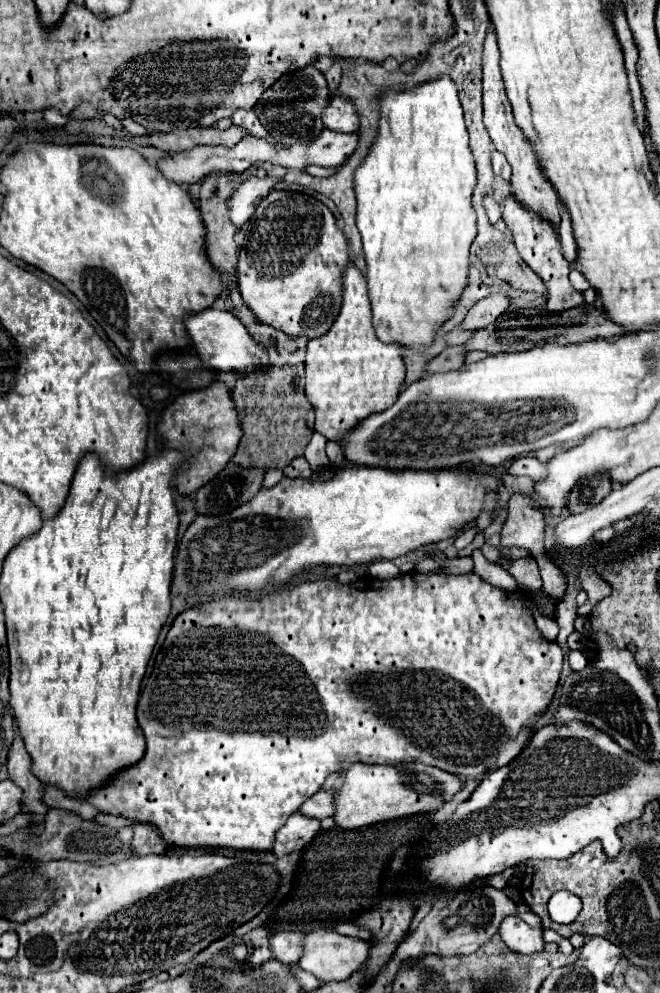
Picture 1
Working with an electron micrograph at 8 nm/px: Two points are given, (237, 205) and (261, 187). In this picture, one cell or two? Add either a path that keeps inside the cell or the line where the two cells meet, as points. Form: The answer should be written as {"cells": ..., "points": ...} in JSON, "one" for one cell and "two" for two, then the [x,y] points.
{"cells":"one","points":[[249,193]]}

